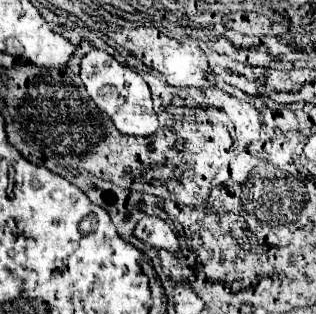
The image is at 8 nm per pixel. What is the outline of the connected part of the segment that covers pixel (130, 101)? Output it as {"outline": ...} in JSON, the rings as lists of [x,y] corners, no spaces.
{"outline":[[[92,49],[90,53],[86,53],[80,61],[80,79],[90,99],[96,103],[96,107],[100,107],[100,111],[110,117],[120,133],[146,137],[158,129],[158,117],[152,109],[152,97],[146,81],[130,67],[120,65],[110,53],[100,49]]]}

